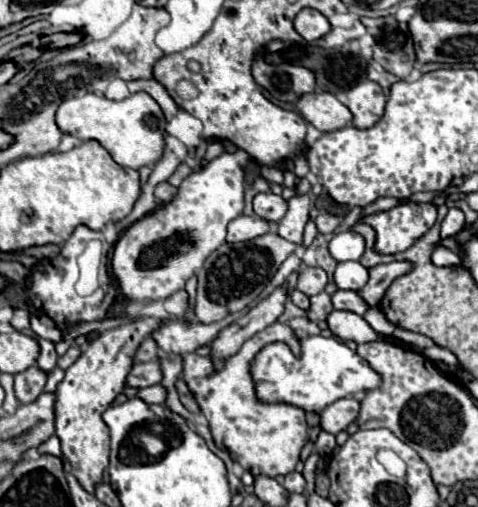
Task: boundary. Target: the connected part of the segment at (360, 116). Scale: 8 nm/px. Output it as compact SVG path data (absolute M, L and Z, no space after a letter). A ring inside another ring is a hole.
M373 81L357 83L347 91L347 107L353 113L353 125L357 129L373 127L385 111L385 95Z

